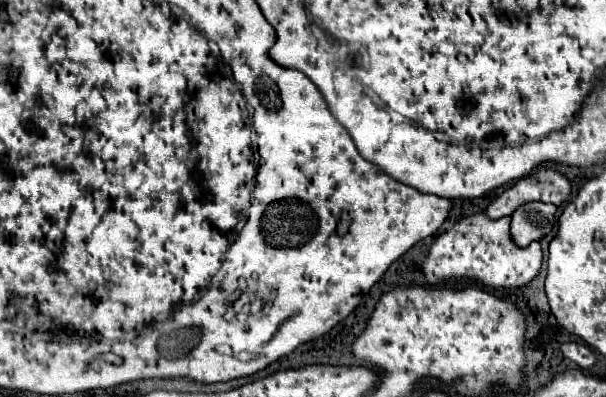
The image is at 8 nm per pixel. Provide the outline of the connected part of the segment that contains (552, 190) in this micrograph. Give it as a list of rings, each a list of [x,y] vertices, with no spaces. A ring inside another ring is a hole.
[[[538,168],[528,176],[514,182],[514,186],[506,188],[498,198],[494,198],[486,206],[486,216],[490,220],[498,220],[502,216],[510,216],[520,204],[540,200],[550,204],[564,204],[570,196],[570,182],[564,174],[552,168]]]

